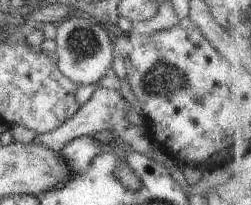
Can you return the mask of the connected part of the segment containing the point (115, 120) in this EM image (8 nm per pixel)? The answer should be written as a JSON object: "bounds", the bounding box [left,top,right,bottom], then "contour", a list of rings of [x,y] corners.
{"bounds":[34,84,155,159],"contour":[[[97,84],[98,88],[92,92],[92,96],[84,106],[80,107],[79,110],[74,114],[72,119],[64,122],[62,126],[55,130],[49,131],[48,133],[41,133],[36,137],[34,143],[39,146],[51,149],[54,153],[58,153],[66,144],[69,144],[73,139],[95,135],[99,131],[112,130],[116,132],[116,136],[121,141],[128,140],[128,144],[133,146],[134,151],[140,152],[150,159],[153,159],[155,148],[148,141],[148,138],[136,126],[128,123],[126,117],[126,102],[120,92],[116,90],[101,88]]]}

